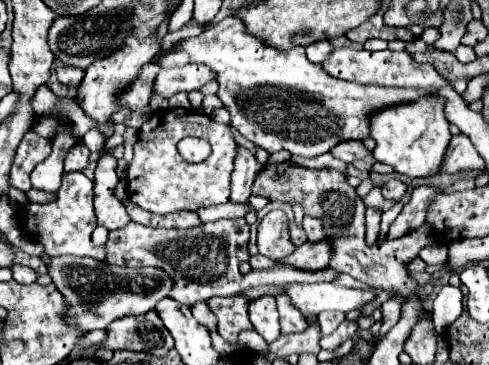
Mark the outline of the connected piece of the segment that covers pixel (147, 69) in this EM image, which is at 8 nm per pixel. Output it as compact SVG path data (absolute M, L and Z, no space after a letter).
M146 64L142 68L138 80L122 96L122 110L112 116L112 122L124 122L126 126L132 126L136 130L140 128L140 124L150 116L148 100L152 94L156 72L160 72L158 64Z

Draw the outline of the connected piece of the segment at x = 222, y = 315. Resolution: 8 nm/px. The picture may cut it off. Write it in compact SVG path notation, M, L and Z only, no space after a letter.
M234 294L230 298L210 298L208 308L218 318L218 334L238 346L238 334L244 330L252 330L252 322L248 318L250 300L244 294Z

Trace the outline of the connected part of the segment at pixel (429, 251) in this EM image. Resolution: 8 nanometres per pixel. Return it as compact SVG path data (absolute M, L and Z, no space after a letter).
M432 244L432 246L422 248L422 260L426 264L440 264L442 266L446 262L446 254L448 254L446 244Z

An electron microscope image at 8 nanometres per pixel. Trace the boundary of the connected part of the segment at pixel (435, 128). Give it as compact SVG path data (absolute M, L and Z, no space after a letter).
M430 94L420 96L420 100L412 100L408 104L390 104L388 108L380 108L368 116L370 136L376 142L372 150L374 158L382 164L390 164L396 172L418 178L418 176L432 176L438 174L442 164L446 146L451 140L449 122L444 116L444 98Z

